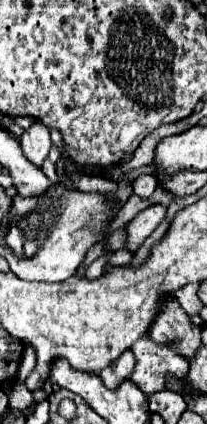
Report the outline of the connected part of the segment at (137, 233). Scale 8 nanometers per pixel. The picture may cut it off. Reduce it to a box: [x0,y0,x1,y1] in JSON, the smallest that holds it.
[126,203,166,251]

